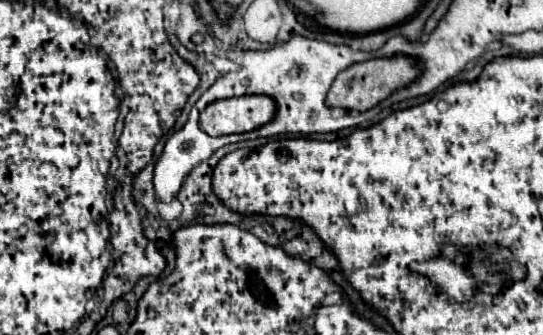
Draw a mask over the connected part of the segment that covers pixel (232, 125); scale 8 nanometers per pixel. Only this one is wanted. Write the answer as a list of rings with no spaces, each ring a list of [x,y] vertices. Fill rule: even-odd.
[[[264,94],[216,100],[200,112],[200,128],[210,136],[252,132],[268,124],[276,114],[276,102]]]

